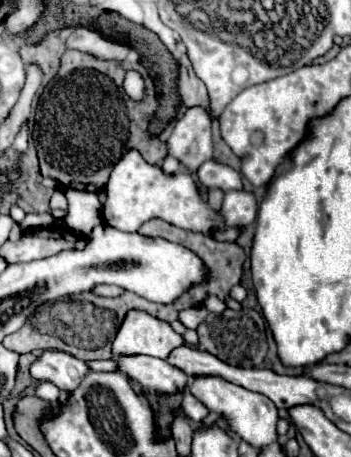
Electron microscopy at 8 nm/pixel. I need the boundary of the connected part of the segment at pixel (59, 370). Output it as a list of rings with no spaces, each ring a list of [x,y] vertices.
[[[45,349],[41,357],[37,357],[31,363],[33,379],[49,381],[63,391],[73,391],[85,373],[87,373],[87,365],[65,351]]]

